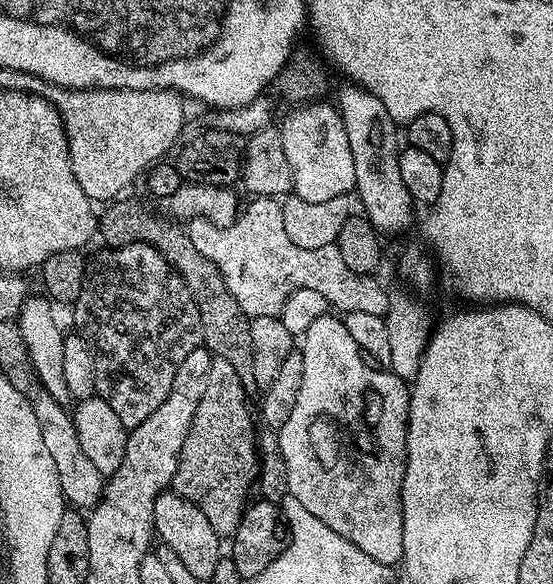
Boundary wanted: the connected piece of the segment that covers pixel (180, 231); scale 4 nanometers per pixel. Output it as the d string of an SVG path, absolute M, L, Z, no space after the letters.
M120 198L112 202L107 212L100 214L97 219L97 231L108 248L120 247L126 243L147 243L161 252L167 262L172 263L193 293L193 301L197 301L197 309L201 313L203 326L203 343L216 359L229 361L233 369L247 385L253 377L253 341L249 334L251 319L233 301L233 293L229 293L229 285L225 285L225 277L221 277L221 269L209 261L209 257L197 253L193 241L189 241L189 233L182 222L176 221L166 214L158 215L150 211L143 203L135 199Z

